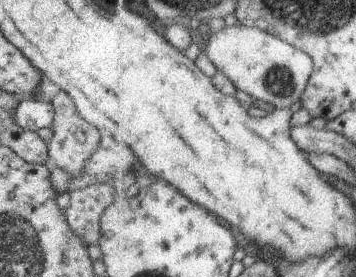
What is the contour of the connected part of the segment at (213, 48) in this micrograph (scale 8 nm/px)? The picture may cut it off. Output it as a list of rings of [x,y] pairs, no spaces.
[[[235,26],[213,31],[204,50],[221,73],[241,91],[272,105],[287,109],[301,101],[307,84],[314,75],[314,58],[306,50],[291,45],[258,27]]]

